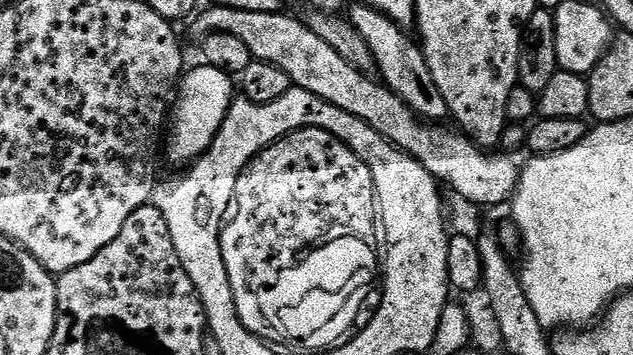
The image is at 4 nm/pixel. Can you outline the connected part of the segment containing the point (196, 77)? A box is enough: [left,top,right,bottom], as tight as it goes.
[164,63,236,166]

